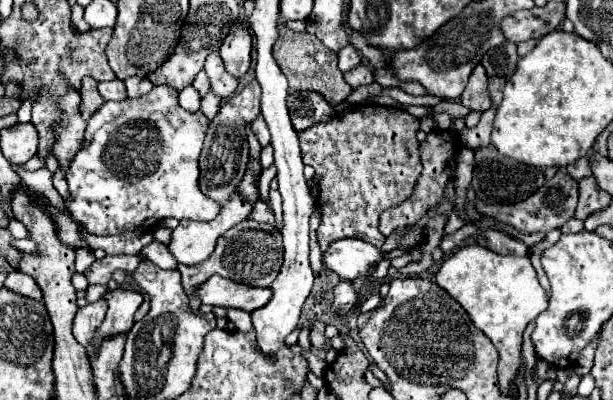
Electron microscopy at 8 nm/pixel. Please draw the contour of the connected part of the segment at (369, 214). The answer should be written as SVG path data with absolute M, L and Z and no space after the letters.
M363 104L343 110L341 114L335 114L329 122L323 124L319 122L299 132L303 162L311 164L315 168L315 174L319 174L317 210L321 212L321 224L317 228L317 244L321 252L327 252L327 248L333 242L343 238L359 238L371 242L377 248L383 246L385 238L377 228L381 212L409 200L415 192L415 184L421 174L419 142L415 138L417 130L419 130L419 120L407 114L405 110L377 106L377 104Z

